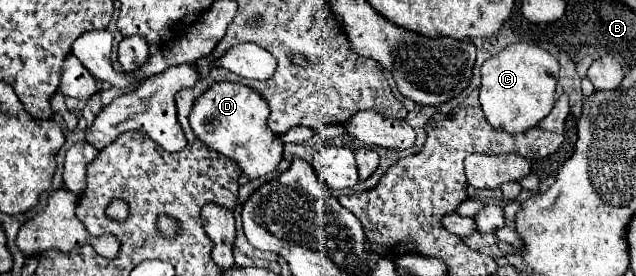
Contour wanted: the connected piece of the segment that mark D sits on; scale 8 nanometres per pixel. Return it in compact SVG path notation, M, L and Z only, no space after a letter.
M217 83L195 99L189 123L199 141L235 161L241 173L253 181L275 171L283 159L283 141L269 129L267 117L269 105L257 91L241 83Z

